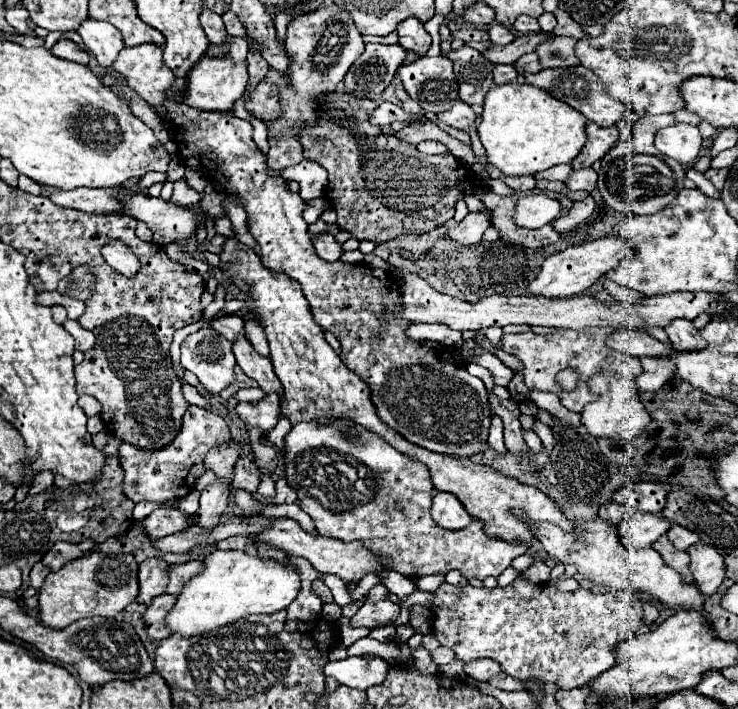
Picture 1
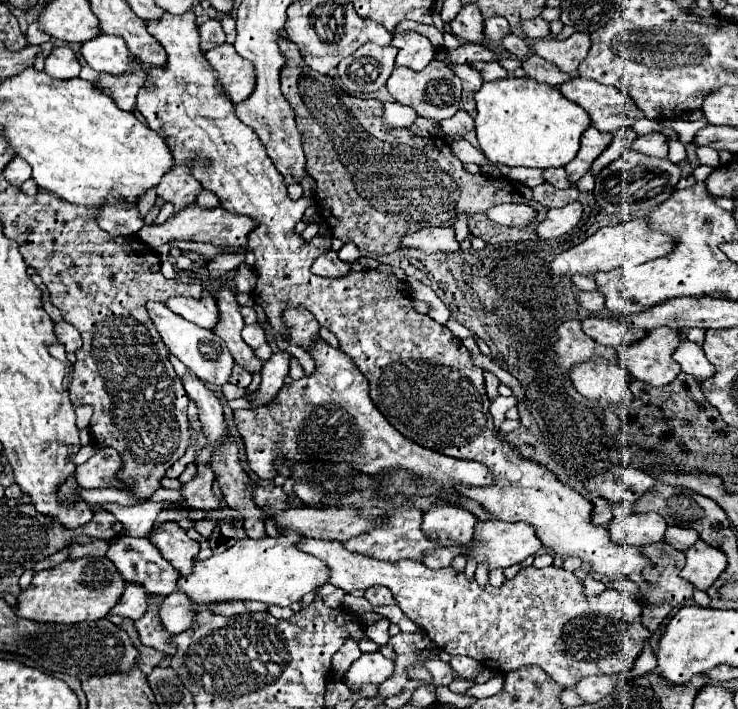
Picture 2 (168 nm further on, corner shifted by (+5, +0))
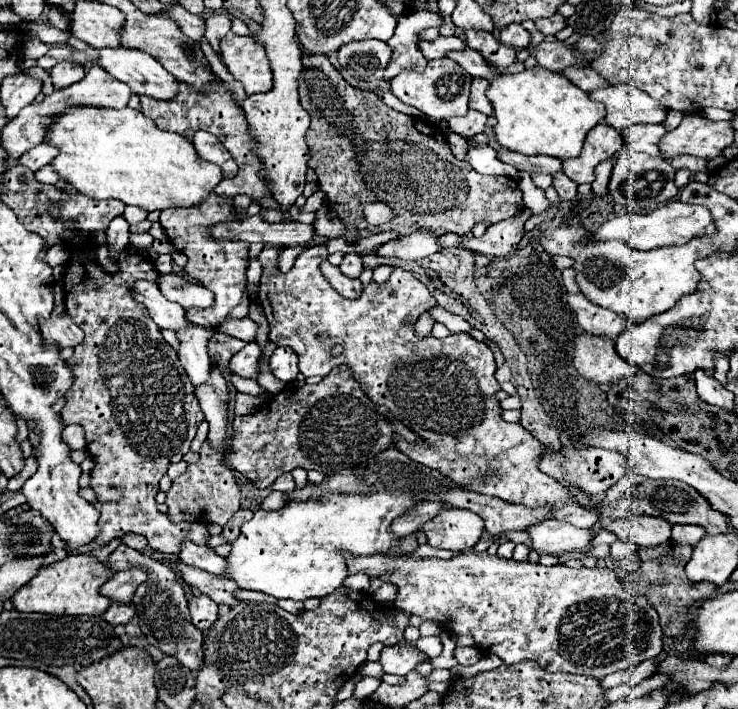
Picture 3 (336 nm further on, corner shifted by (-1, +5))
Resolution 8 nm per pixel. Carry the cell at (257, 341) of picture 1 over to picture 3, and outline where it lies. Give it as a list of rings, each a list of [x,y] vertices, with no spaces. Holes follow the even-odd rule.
[[[243,317],[243,319],[227,319],[219,327],[221,333],[227,333],[227,335],[237,337],[237,339],[243,339],[245,343],[253,343],[255,341],[257,329],[259,329],[259,325],[253,319],[249,319],[249,317]]]

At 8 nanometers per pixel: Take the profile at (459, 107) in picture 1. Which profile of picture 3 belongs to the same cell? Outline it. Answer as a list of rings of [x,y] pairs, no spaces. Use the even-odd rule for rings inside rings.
[[[469,109],[467,115],[463,115],[463,117],[451,117],[447,123],[449,123],[451,131],[455,131],[455,133],[467,137],[467,139],[471,139],[473,135],[477,135],[477,133],[481,133],[485,129],[487,115]]]

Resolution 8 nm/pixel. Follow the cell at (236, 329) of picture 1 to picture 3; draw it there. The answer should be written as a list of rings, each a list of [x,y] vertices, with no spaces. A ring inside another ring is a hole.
[[[175,273],[159,277],[159,289],[169,299],[179,303],[185,311],[189,309],[209,309],[213,305],[213,293],[197,283],[191,283]]]

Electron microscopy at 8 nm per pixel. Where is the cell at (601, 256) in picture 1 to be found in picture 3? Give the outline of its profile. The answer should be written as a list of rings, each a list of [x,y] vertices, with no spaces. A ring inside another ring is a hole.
[[[669,201],[661,207],[657,207],[651,213],[645,215],[621,215],[615,217],[607,223],[603,223],[591,237],[591,241],[611,241],[611,239],[621,239],[629,247],[639,249],[639,251],[651,251],[667,245],[683,245],[693,237],[701,235],[713,235],[715,225],[711,219],[711,213],[703,205],[687,205],[681,201]]]

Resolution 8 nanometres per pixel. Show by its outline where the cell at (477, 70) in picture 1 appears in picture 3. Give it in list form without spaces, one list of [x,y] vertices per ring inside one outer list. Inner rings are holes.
[[[473,79],[471,83],[471,97],[469,97],[469,109],[481,111],[485,115],[491,115],[491,103],[485,97],[485,89],[489,87],[487,79]]]

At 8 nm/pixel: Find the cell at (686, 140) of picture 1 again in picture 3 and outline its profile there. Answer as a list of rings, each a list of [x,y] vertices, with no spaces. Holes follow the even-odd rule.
[[[631,125],[623,131],[623,139],[633,151],[659,155],[659,141],[665,133],[667,129],[663,125]]]

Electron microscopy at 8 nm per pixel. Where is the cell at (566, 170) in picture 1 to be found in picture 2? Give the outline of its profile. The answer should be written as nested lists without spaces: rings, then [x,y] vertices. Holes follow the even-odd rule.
[[[493,164],[495,168],[499,168],[499,172],[505,176],[505,178],[511,178],[515,182],[521,182],[521,184],[527,184],[529,188],[535,188],[539,184],[543,184],[543,172],[537,170],[537,168],[509,168],[509,166],[503,166],[503,164]]]

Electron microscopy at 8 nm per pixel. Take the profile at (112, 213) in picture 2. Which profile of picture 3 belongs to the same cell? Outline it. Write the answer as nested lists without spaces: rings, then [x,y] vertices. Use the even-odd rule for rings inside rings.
[[[123,215],[115,217],[111,223],[109,223],[109,229],[107,229],[107,243],[115,249],[115,251],[121,251],[129,245],[129,223],[125,221]]]

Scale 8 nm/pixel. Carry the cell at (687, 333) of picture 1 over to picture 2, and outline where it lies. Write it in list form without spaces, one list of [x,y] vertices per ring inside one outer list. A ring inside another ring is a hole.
[[[689,340],[681,342],[681,346],[675,350],[673,358],[679,362],[681,372],[691,374],[699,384],[715,374],[715,366],[705,358],[703,348]]]

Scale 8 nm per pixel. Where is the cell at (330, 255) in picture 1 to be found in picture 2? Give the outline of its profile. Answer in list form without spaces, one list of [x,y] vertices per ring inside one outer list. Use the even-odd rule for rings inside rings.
[[[329,250],[315,260],[315,264],[311,266],[311,272],[317,276],[323,276],[323,278],[343,278],[351,272],[351,266],[341,262],[337,258],[337,252]]]

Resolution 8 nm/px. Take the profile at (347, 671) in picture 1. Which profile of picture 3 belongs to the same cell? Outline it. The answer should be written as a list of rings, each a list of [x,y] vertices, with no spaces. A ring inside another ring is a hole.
[[[383,647],[379,663],[383,665],[385,673],[393,675],[407,675],[419,661],[423,661],[425,655],[415,647]]]

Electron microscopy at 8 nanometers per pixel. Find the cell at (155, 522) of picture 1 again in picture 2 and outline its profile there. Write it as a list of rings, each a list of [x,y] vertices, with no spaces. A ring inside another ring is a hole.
[[[175,522],[159,524],[155,532],[149,536],[151,544],[155,544],[161,556],[171,562],[173,568],[179,570],[181,576],[189,576],[199,554],[199,544],[191,540]]]

